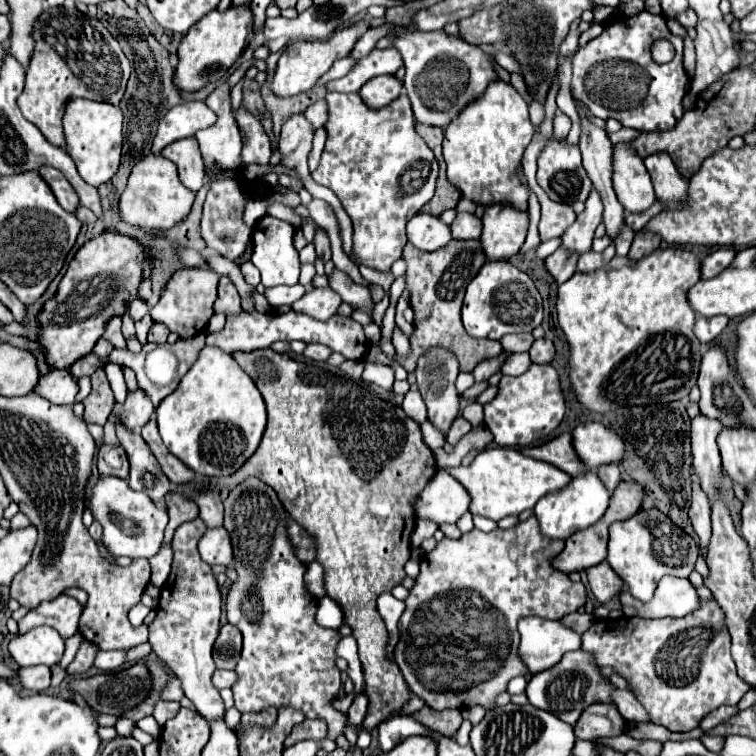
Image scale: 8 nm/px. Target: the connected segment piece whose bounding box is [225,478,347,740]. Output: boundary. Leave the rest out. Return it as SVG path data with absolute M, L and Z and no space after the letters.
M249 478L237 488L233 488L225 500L225 530L229 532L233 542L233 566L239 574L239 580L231 586L231 592L227 596L227 620L243 634L243 652L241 660L235 666L237 682L231 688L235 708L245 714L261 712L269 706L289 706L293 710L301 710L305 718L325 720L329 726L329 738L337 740L345 734L347 724L347 716L335 710L331 704L331 700L337 698L337 692L341 688L339 670L335 666L335 646L341 636L337 630L321 628L315 622L317 598L313 598L305 590L305 564L297 560L287 540L287 520L289 514L283 510L275 490L257 478Z

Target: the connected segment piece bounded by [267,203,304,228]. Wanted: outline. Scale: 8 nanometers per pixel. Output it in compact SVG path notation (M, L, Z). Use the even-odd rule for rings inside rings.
M275 203L268 208L267 213L280 220L289 222L295 228L300 228L304 218L297 215L292 208L283 206L283 204Z

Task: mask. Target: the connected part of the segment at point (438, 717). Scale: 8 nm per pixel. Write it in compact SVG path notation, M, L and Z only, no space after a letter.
M423 706L419 712L409 714L423 726L427 726L433 732L439 732L443 736L455 736L455 732L461 726L461 712L459 710L433 710L429 706Z

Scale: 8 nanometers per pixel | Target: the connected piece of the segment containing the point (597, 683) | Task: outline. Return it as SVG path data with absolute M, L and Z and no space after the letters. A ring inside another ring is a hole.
M577 650L567 652L557 666L533 674L525 694L535 708L543 708L573 726L587 706L595 702L611 702L611 684L607 678L599 676L599 668L593 664L593 658L583 650Z

